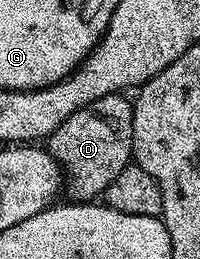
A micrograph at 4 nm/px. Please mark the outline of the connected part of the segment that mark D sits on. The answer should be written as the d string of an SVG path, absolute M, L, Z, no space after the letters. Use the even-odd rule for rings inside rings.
M123 93L107 94L78 108L46 139L46 149L66 175L66 190L76 200L96 200L104 189L132 162L134 116L132 102Z

